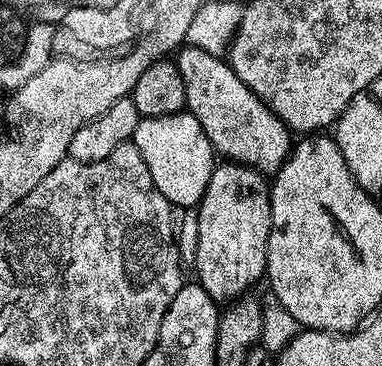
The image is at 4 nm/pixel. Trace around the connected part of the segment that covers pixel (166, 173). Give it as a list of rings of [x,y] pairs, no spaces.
[[[189,112],[155,118],[139,117],[132,141],[136,148],[140,148],[140,156],[144,156],[144,164],[148,164],[156,188],[170,201],[171,207],[197,207],[216,165],[214,146],[204,128],[200,128],[200,120]]]

